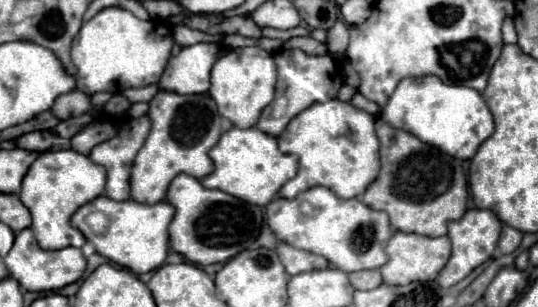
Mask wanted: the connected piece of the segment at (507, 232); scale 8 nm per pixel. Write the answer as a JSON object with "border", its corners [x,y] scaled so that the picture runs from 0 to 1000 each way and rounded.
{"border":[[[937,736],[933,743],[933,769],[929,769],[929,788],[926,788],[926,808],[933,827],[952,827],[970,788],[970,756],[967,749],[955,749],[952,736]]]}

